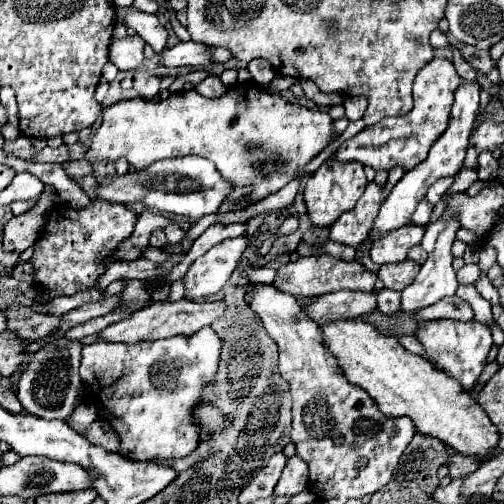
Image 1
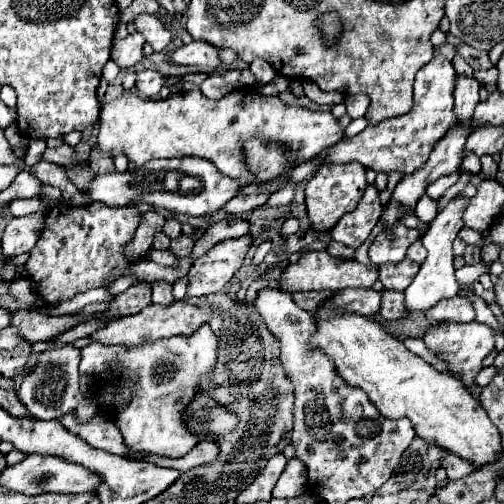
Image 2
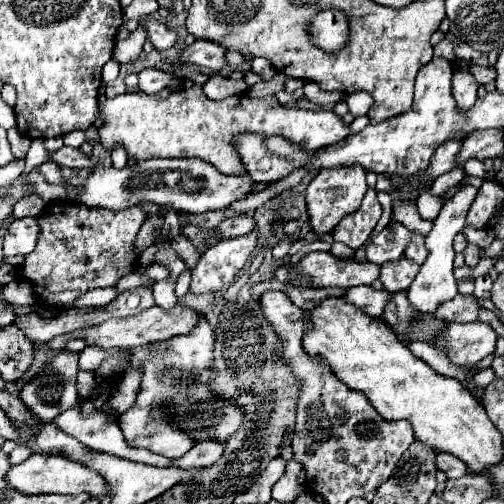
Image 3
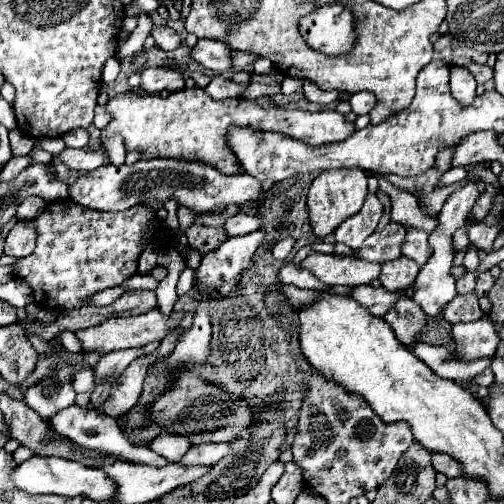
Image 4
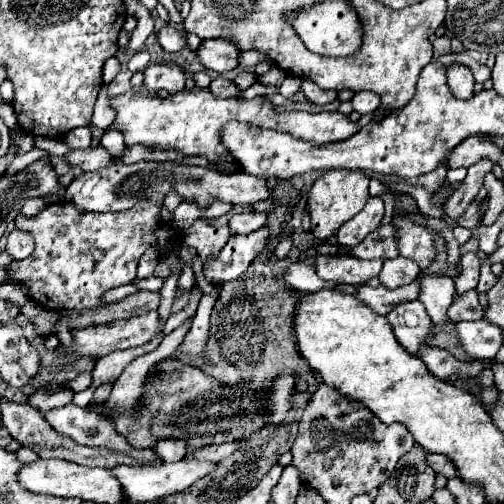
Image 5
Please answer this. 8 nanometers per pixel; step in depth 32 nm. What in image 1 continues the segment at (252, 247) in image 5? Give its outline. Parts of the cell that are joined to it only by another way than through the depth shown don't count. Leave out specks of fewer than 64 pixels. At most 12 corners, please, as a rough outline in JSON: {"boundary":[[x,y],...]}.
{"boundary":[[246,236],[216,244],[182,278],[186,298],[222,290],[240,266]]}

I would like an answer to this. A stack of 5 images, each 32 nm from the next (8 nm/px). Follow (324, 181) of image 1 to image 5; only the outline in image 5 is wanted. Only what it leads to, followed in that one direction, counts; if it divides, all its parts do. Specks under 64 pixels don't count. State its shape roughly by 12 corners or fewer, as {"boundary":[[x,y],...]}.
{"boundary":[[330,170],[308,194],[310,232],[328,240],[370,198],[366,174]]}

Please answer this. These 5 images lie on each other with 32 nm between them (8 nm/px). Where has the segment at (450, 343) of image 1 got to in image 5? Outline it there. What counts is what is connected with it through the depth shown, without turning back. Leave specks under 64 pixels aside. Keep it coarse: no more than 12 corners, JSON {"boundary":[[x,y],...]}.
{"boundary":[[484,318],[458,322],[466,354],[492,360],[502,346],[502,328]]}

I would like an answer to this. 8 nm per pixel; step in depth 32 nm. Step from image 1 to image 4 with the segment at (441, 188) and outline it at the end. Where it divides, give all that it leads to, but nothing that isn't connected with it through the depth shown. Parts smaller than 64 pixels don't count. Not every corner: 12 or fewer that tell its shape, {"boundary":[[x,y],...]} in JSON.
{"boundary":[[450,168],[440,186],[450,186],[466,178],[466,168]]}

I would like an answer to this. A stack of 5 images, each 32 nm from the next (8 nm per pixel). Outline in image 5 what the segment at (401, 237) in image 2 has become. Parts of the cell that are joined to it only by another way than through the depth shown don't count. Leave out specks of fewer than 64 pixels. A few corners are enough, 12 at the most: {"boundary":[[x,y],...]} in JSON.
{"boundary":[[378,226],[356,248],[360,260],[390,260],[398,256],[396,228]]}

